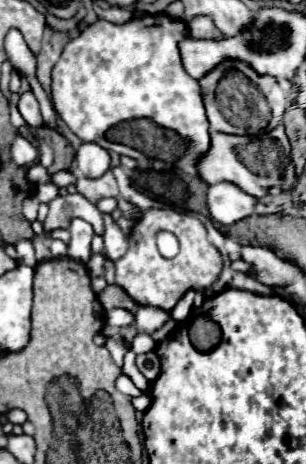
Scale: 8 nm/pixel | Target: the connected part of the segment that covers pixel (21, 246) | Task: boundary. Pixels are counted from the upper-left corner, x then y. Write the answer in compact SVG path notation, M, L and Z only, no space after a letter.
M20 241L16 245L16 251L18 251L18 263L24 263L24 265L30 265L34 267L38 261L34 257L34 247L30 241Z

